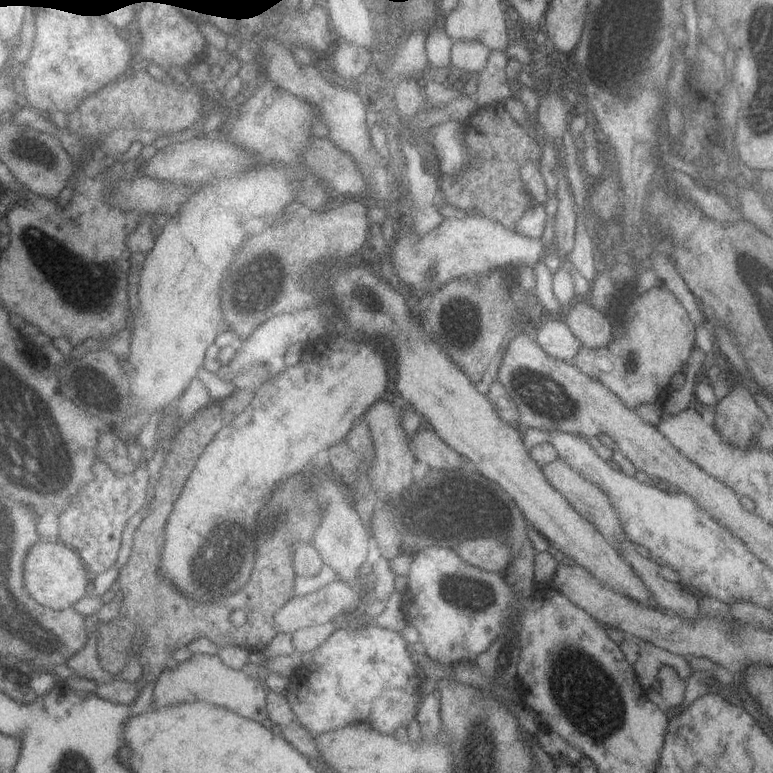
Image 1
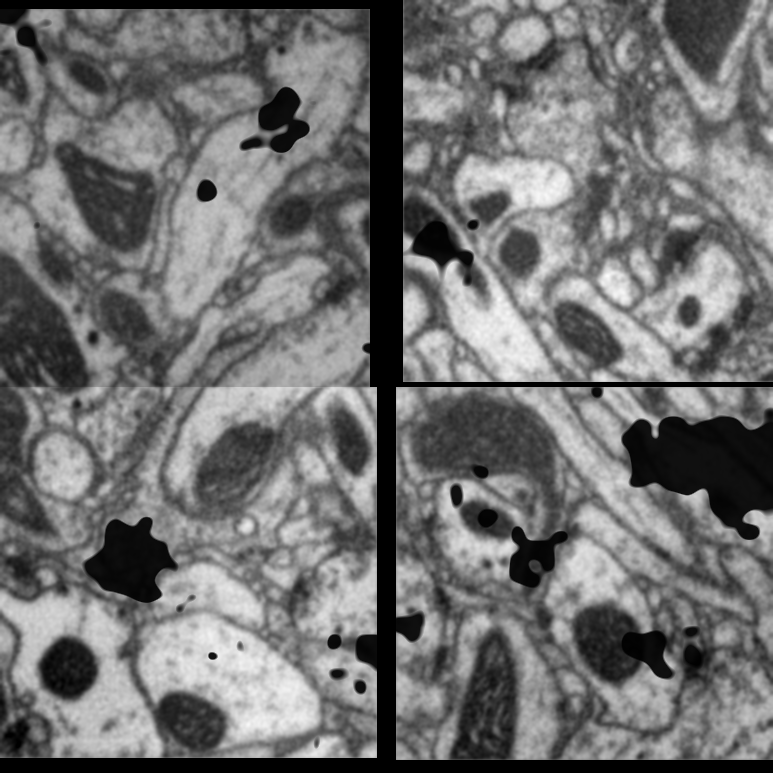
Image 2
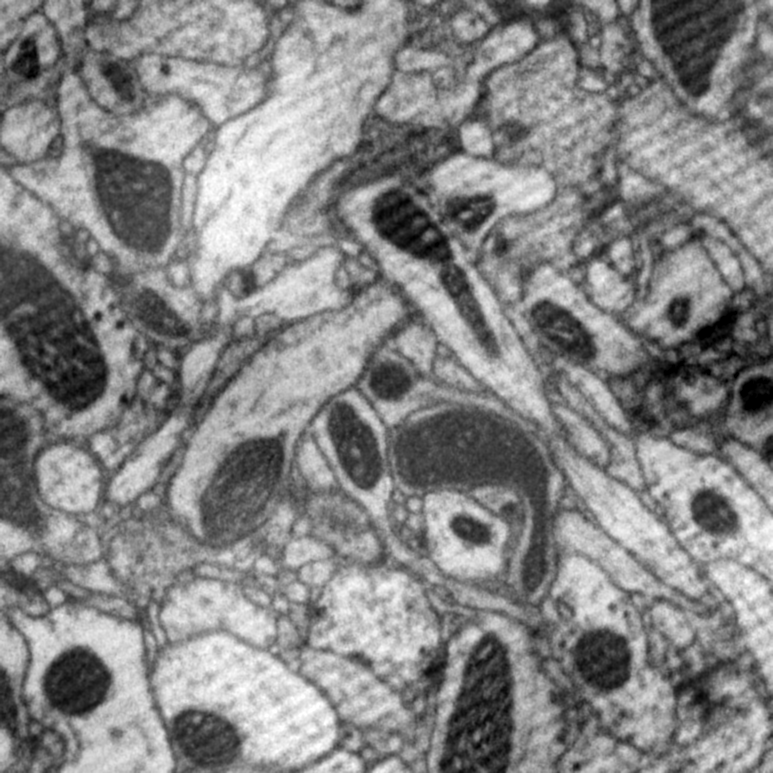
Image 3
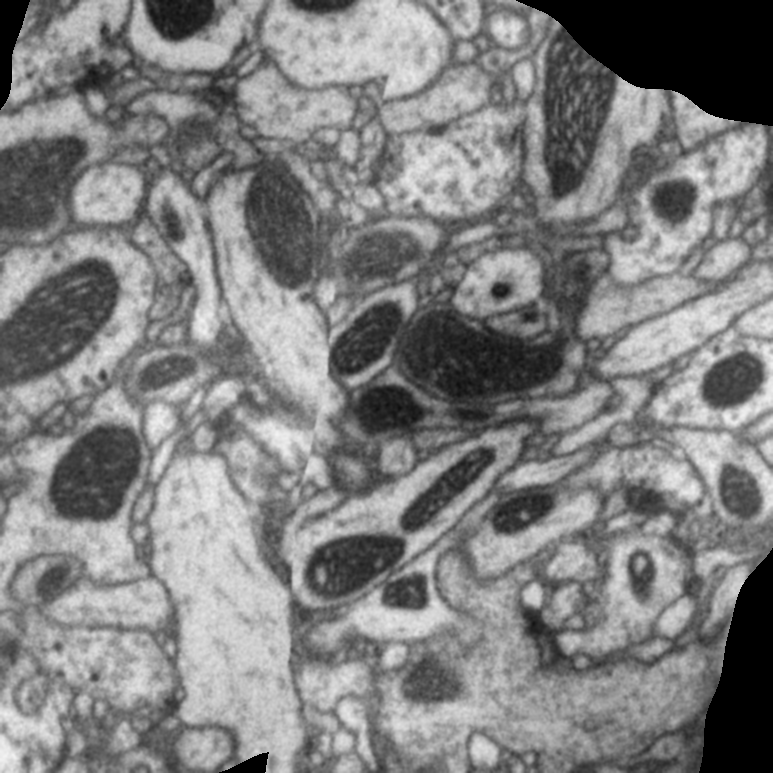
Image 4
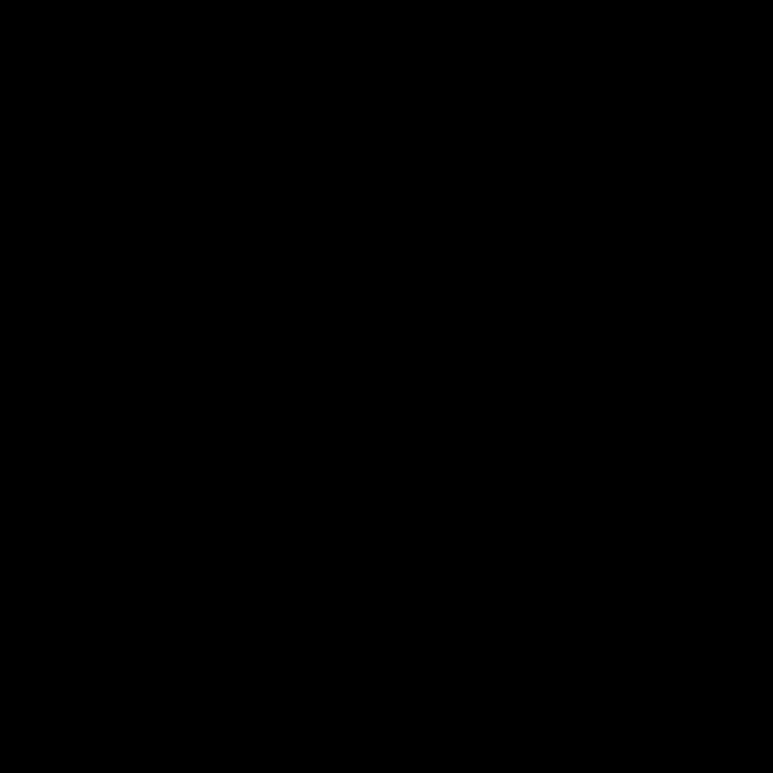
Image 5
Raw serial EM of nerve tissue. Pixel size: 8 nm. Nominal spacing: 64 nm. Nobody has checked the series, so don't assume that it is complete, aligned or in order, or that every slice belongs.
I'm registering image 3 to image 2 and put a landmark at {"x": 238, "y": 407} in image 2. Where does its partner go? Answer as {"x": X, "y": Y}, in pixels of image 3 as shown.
{"x": 248, "y": 422}

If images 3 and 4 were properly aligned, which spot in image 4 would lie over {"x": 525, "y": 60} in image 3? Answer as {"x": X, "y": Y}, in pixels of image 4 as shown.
{"x": 418, "y": 752}

